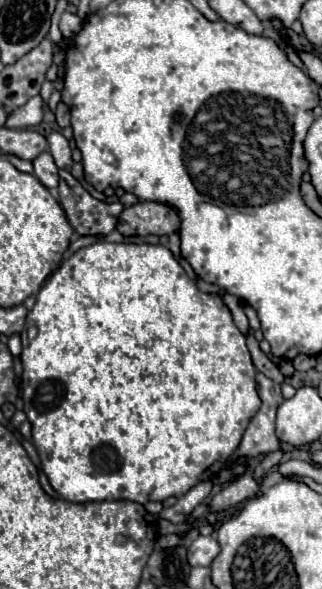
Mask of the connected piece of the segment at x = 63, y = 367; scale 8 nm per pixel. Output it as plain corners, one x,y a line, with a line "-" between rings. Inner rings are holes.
98,241
98,243
92,243
88,247
82,247
80,251
72,253
68,259
64,259
60,263
60,267
44,281
44,285
40,287
38,295
36,295
36,303
34,307
28,311
28,317
26,317
26,327
22,331
22,352
20,354
20,360
22,367
24,367
24,361
26,361
26,373
22,373
22,399
24,399
24,413
28,415
30,423
32,423
32,441
34,441
34,447
40,455
40,461
42,461
42,469
44,473
48,475
50,479
50,485
54,487
54,491
66,499
66,501
72,501
72,503
86,503
86,501
116,501
116,499
128,499
128,501
136,501
136,503
148,503
148,501
164,501
168,497
180,497
184,495
186,491
190,491
196,483
202,483
202,481
208,481
208,479
214,479
218,475
218,471
224,467
224,463
228,461
228,457
236,451
250,419
256,415
258,407
262,402
256,391
256,381
254,381
254,375
256,375
256,369
252,365
252,359
250,359
250,353
248,353
248,347
246,347
246,339
244,335
238,331
238,327
234,325
232,321
232,315
230,311
226,309
226,305
222,303
222,299
218,295
210,295
210,293
204,293
196,287
196,283
186,275
186,271
180,267
180,263
176,261
176,257
172,255
172,251
168,247
162,247
162,245
148,245
148,243
142,243
142,245
136,245
136,243
110,243
110,241
-
30,329
36,329
36,335
30,337
28,331

